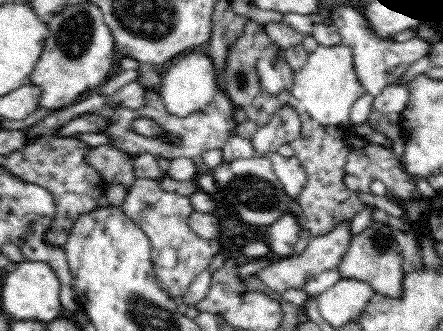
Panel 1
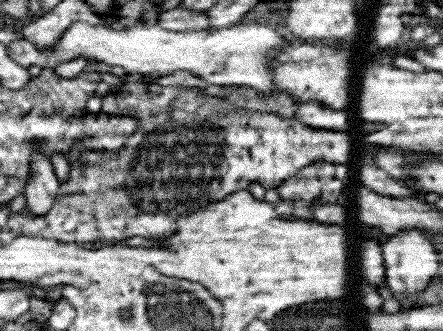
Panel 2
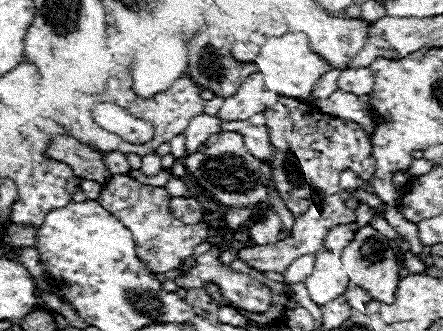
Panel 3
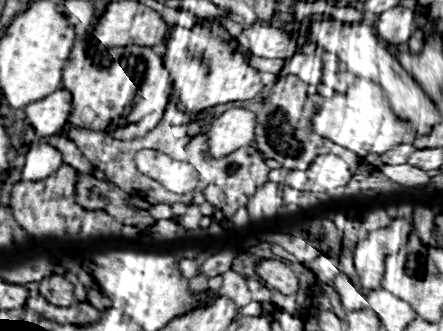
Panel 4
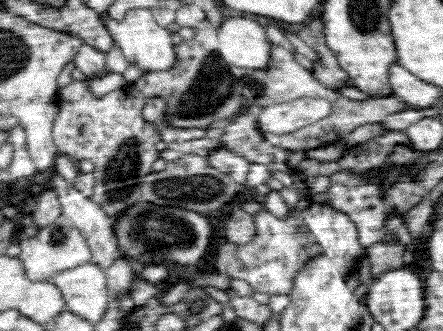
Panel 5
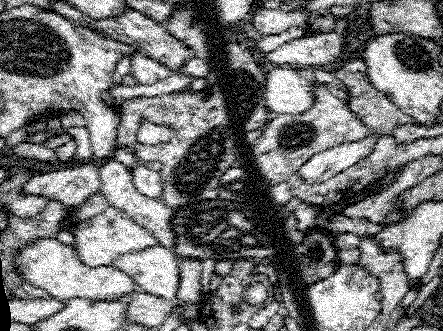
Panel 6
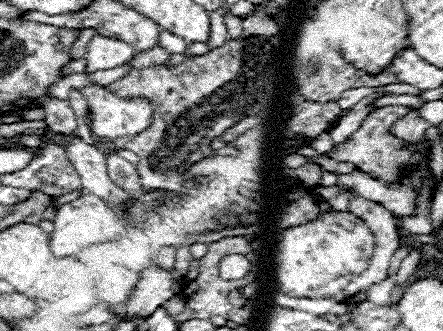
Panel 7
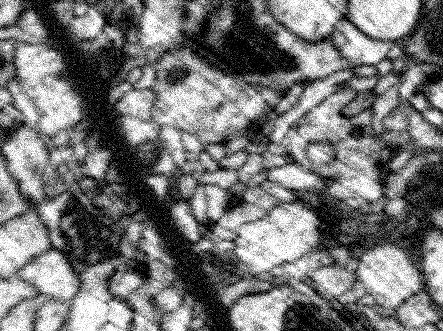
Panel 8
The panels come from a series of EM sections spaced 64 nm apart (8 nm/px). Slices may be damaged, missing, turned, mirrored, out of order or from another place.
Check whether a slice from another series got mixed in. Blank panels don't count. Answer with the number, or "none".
2

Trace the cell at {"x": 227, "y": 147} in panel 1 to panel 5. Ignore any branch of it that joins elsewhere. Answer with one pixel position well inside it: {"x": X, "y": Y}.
{"x": 224, "y": 161}

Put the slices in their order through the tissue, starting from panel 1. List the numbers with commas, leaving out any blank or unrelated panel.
1, 3, 4, 5, 6, 7, 8

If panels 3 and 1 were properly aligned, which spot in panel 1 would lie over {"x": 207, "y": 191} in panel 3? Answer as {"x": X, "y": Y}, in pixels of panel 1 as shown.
{"x": 229, "y": 206}

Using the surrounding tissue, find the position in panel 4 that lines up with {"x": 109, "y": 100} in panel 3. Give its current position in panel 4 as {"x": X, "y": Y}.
{"x": 155, "y": 149}

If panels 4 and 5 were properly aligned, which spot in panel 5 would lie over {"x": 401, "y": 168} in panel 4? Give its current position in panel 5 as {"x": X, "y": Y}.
{"x": 106, "y": 77}

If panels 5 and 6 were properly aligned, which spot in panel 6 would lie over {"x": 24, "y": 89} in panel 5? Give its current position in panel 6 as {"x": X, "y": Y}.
{"x": 81, "y": 88}

